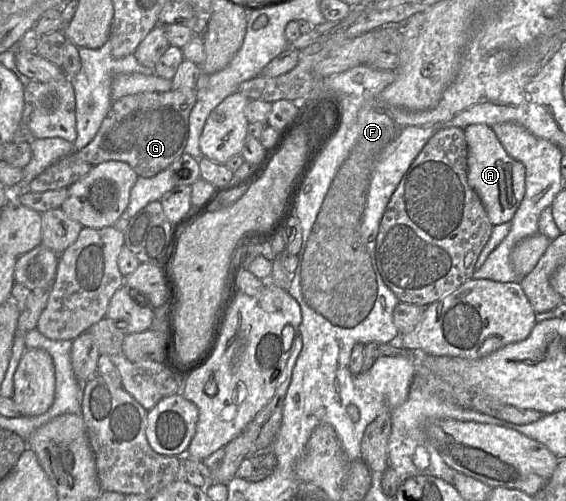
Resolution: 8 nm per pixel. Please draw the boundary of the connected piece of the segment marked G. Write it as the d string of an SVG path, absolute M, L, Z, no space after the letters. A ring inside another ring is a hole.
M196 88L124 96L112 102L95 137L86 147L75 151L75 155L91 166L121 161L130 165L138 176L153 177L183 154L189 136L189 116L196 101Z

